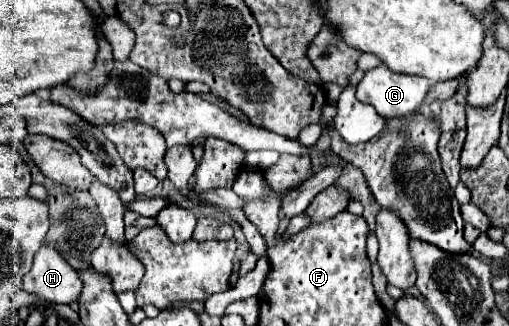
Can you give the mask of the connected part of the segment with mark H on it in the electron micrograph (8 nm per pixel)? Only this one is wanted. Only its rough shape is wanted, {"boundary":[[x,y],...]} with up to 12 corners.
{"boundary":[[43,245],[25,275],[25,291],[49,303],[81,293],[75,269]]}

